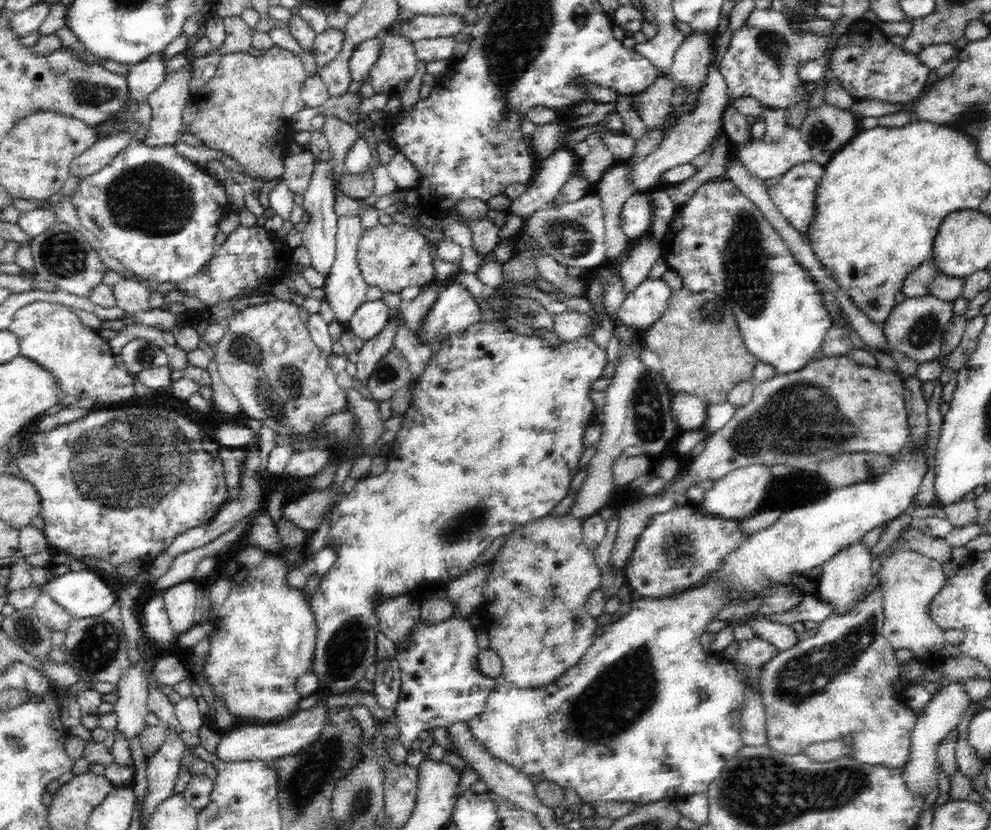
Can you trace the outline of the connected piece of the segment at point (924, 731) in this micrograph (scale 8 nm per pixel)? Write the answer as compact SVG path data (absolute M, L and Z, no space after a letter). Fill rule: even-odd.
M962 681L947 682L944 688L940 688L936 695L932 696L932 700L918 712L918 720L914 726L912 747L910 747L909 759L902 766L905 773L905 784L910 786L910 793L920 793L927 797L930 791L937 784L938 775L936 775L936 748L940 746L940 742L946 739L960 725L963 717L970 713L973 701L968 695L967 689Z

